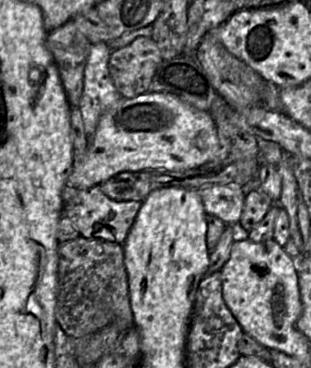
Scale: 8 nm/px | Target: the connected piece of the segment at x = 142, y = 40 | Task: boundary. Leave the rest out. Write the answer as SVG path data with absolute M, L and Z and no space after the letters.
M137 37L129 45L111 52L109 72L123 98L148 92L153 76L164 59L151 37Z

